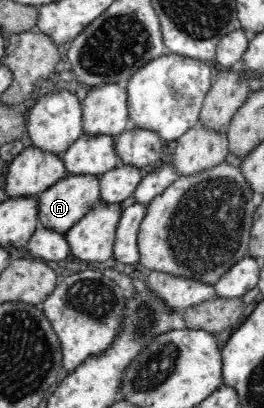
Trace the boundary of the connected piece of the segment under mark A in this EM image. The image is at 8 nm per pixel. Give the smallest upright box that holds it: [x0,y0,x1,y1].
[37,176,100,234]

